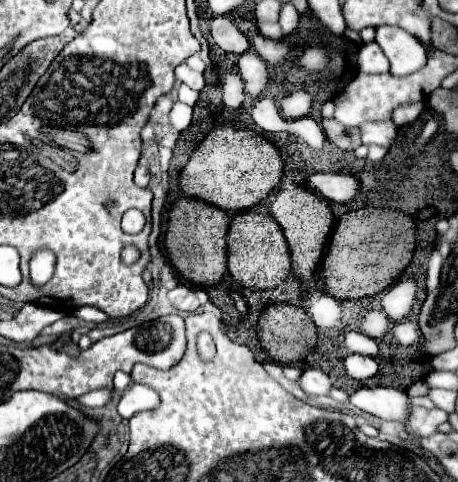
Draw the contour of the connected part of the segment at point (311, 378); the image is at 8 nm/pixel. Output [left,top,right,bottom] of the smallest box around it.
[299,370,333,394]

